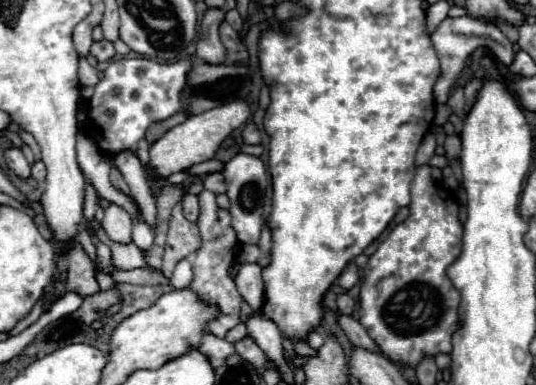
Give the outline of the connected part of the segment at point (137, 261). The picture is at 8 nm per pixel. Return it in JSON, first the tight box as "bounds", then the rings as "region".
{"bounds":[100,236,147,270],"region":[[[107,236],[107,240],[100,240],[111,248],[111,264],[119,270],[133,270],[133,268],[147,268],[145,264],[145,256],[141,254],[141,250],[129,242],[129,244],[119,244],[113,242]]]}

